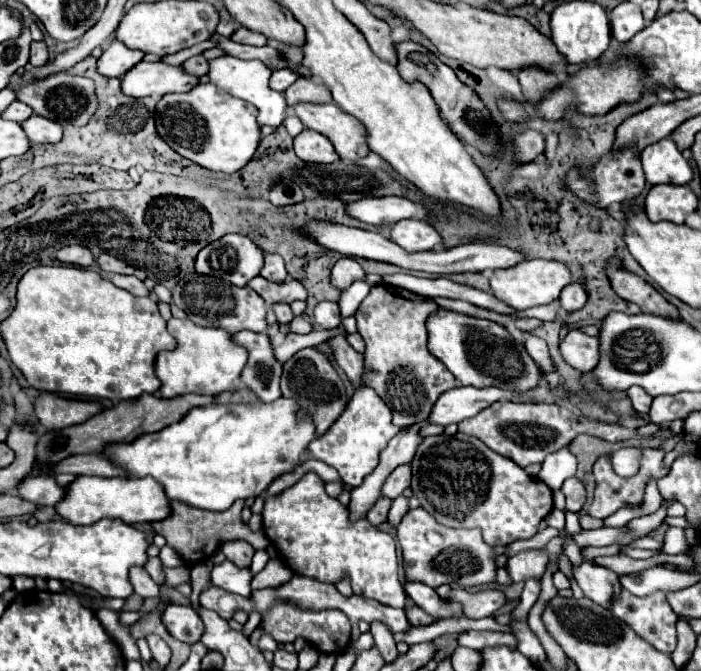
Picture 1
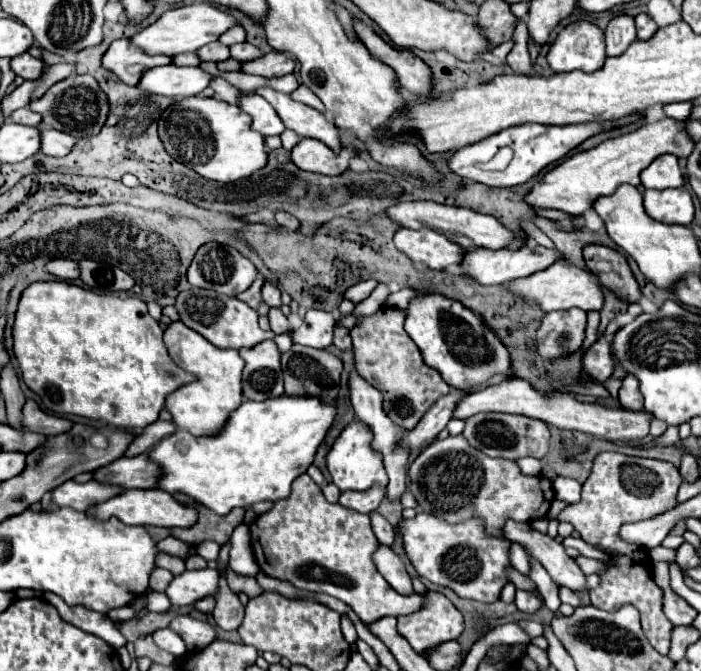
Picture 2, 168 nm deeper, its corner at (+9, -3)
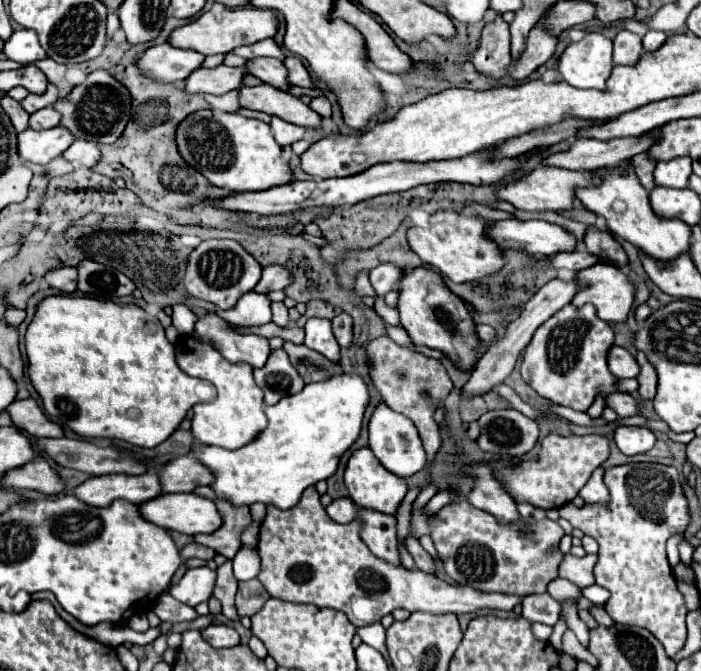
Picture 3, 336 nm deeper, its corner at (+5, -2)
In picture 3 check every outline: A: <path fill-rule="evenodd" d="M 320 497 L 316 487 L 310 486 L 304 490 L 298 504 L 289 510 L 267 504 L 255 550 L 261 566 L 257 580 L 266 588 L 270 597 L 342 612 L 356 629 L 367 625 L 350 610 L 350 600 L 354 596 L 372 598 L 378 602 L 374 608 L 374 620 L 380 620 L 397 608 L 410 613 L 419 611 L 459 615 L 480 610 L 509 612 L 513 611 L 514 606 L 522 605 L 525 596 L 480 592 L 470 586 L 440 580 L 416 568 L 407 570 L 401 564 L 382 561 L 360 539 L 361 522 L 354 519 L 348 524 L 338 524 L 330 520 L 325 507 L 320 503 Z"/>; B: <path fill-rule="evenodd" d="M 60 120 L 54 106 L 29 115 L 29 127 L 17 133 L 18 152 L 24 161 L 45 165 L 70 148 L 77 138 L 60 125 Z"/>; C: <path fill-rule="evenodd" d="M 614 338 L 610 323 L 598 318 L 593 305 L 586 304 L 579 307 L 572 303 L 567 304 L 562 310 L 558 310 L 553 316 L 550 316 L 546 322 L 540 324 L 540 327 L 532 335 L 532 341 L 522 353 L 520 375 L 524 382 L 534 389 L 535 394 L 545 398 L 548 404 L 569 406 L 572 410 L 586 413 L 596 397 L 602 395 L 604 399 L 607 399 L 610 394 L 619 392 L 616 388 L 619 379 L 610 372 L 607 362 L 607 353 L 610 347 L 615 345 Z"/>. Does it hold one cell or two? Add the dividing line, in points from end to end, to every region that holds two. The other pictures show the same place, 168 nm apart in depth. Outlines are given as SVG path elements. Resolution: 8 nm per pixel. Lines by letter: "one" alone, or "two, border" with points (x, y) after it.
A: one
B: two, border (59, 125), (48, 129), (28, 127)
C: one

